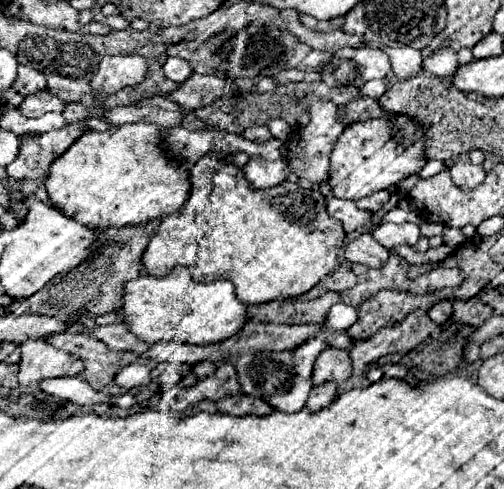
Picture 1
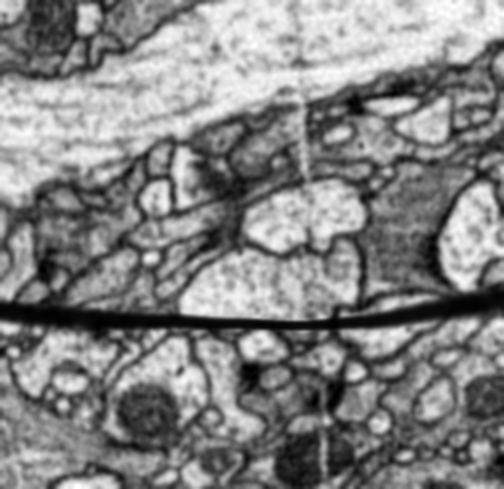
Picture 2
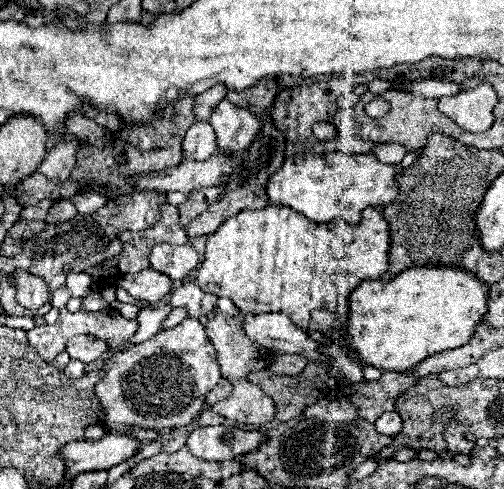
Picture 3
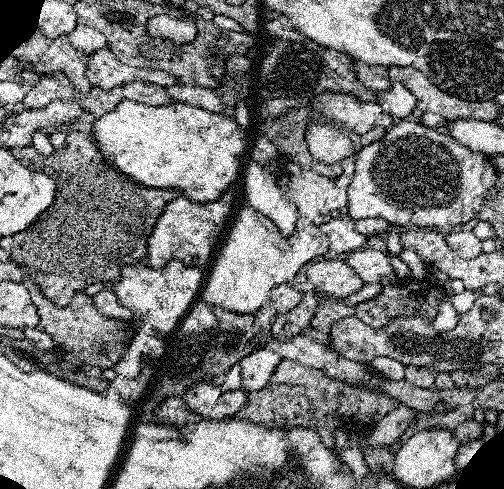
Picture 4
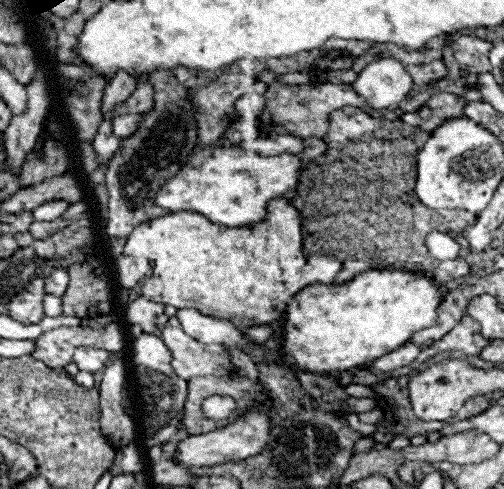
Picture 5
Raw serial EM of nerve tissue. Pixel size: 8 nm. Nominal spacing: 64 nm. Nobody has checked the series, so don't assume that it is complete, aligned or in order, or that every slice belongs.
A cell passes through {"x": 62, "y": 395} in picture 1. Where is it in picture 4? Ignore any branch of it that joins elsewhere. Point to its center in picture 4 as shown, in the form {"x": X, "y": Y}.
{"x": 42, "y": 339}

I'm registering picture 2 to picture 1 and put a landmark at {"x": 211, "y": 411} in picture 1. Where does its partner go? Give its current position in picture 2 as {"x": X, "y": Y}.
{"x": 256, "y": 123}

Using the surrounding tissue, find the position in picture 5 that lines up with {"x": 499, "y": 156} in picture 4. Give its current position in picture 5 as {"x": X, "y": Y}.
{"x": 115, "y": 451}

